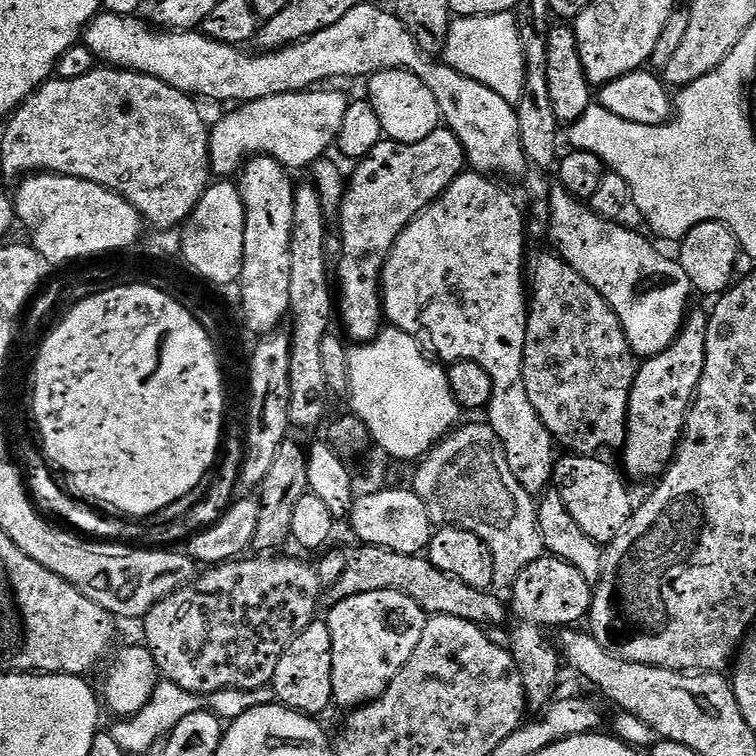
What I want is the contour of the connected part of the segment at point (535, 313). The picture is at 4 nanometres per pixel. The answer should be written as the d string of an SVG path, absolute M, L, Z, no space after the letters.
M559 258L541 262L540 269L536 272L534 304L535 307L531 309L528 317L528 341L524 347L524 381L526 382L526 392L530 394L530 402L534 402L534 410L538 414L538 418L544 423L546 430L550 430L550 434L558 441L559 447L566 448L564 450L569 453L595 457L597 454L603 453L603 448L623 449L624 441L628 439L630 431L630 401L632 387L636 382L638 357L632 350L632 344L628 341L623 326L620 325L618 314L608 304L607 298L598 294L598 290L594 290L594 286L590 286L590 282L586 282L586 278L582 278L582 274L575 272L565 260Z

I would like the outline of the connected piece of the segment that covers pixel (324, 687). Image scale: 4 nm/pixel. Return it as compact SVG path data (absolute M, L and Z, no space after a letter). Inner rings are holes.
M314 622L286 649L270 685L275 699L285 708L306 716L319 717L319 712L332 708L332 642L327 623Z

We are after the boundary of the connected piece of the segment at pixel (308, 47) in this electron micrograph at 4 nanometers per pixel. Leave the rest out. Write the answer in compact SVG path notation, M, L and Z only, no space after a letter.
M362 2L346 18L342 18L325 32L319 32L309 40L289 45L281 50L264 50L261 56L251 56L248 50L241 50L231 44L223 44L211 40L200 30L159 30L155 32L148 24L143 24L136 16L117 16L102 14L88 26L86 30L86 47L97 61L105 65L129 72L140 72L143 76L156 76L162 82L174 86L174 90L186 92L193 97L205 96L208 100L236 100L232 102L247 102L261 100L286 94L287 92L307 92L315 89L323 80L340 80L343 76L364 76L371 78L378 72L390 72L395 68L405 68L413 72L434 94L440 107L443 123L462 142L464 153L468 155L468 164L481 174L500 176L520 176L526 169L526 159L523 139L520 137L519 111L514 104L490 90L482 82L463 76L455 67L439 64L436 58L424 52L416 41L416 36L410 34L395 11L383 12L380 8L368 2Z

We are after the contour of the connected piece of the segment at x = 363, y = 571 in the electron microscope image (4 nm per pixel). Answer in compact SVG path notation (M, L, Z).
M364 546L359 550L361 552L356 557L353 555L349 559L349 566L337 584L327 589L327 599L329 596L333 605L344 599L354 598L355 595L370 594L371 591L400 591L432 616L462 618L466 622L481 626L500 624L504 619L509 619L510 612L505 601L503 604L498 597L491 596L491 591L466 586L466 582L438 570L438 566L431 564L423 555L407 556L394 550L371 546Z

